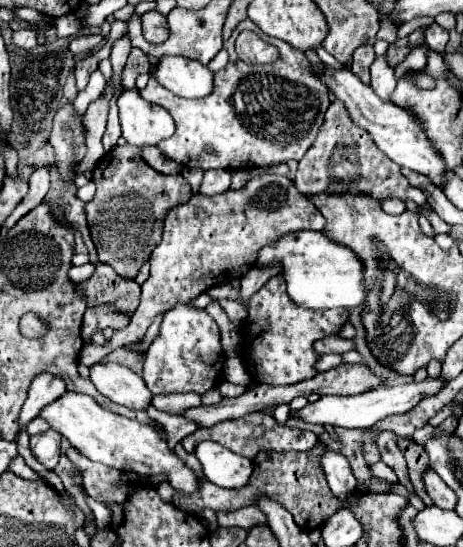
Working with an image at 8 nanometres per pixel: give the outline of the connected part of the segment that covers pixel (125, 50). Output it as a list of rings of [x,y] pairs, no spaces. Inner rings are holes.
[[[123,35],[119,39],[113,41],[113,47],[111,47],[111,65],[113,65],[113,73],[115,73],[115,83],[121,85],[121,73],[123,73],[123,67],[125,67],[125,61],[127,61],[127,55],[131,51],[131,41],[129,41],[129,35]]]

